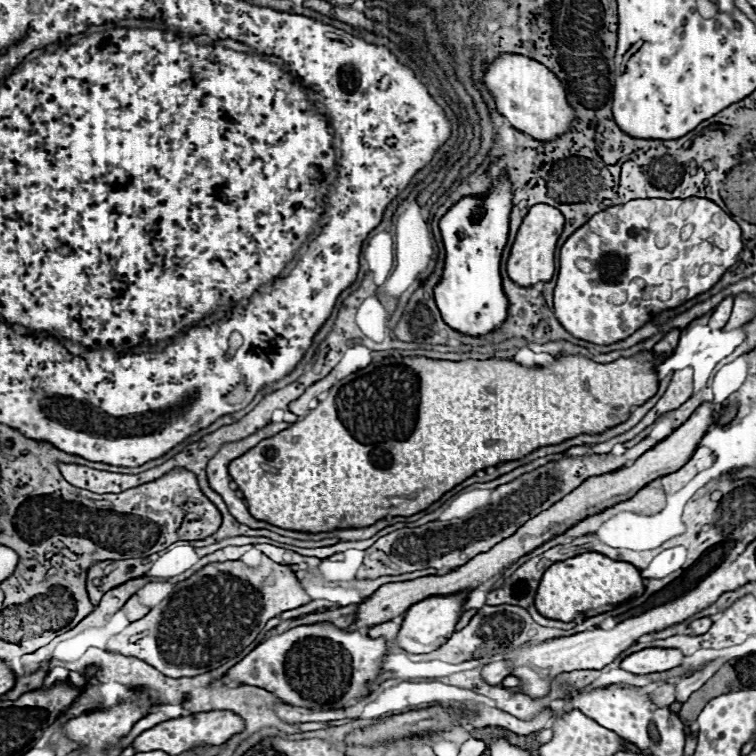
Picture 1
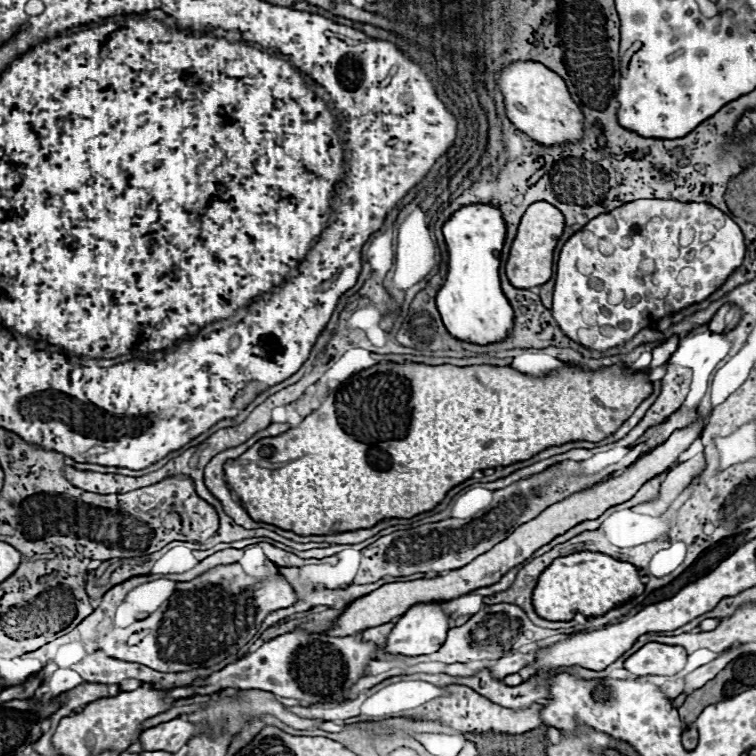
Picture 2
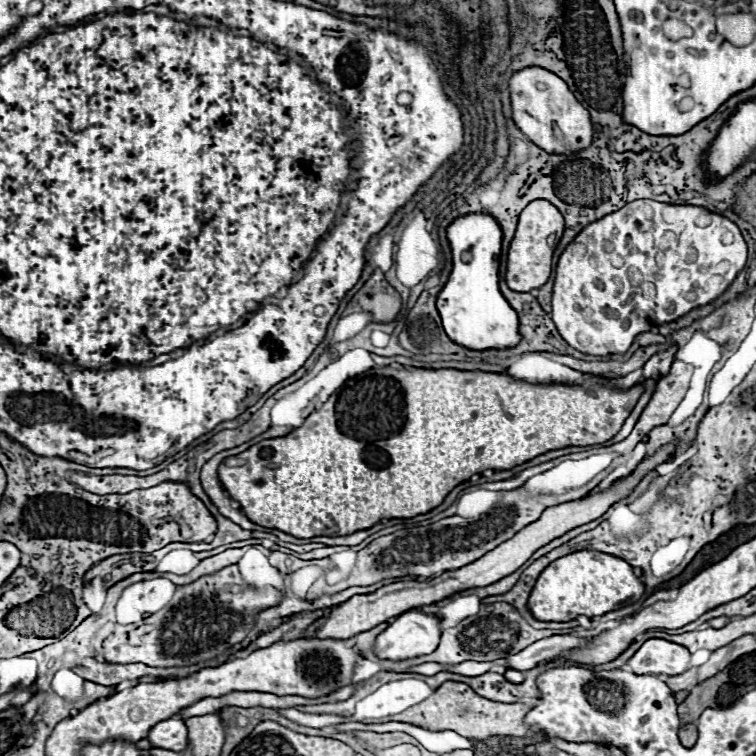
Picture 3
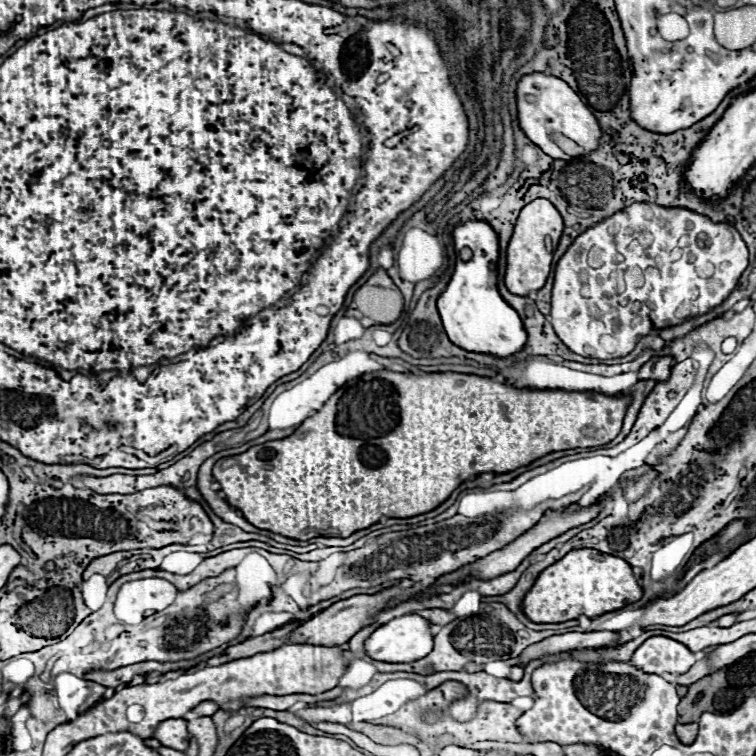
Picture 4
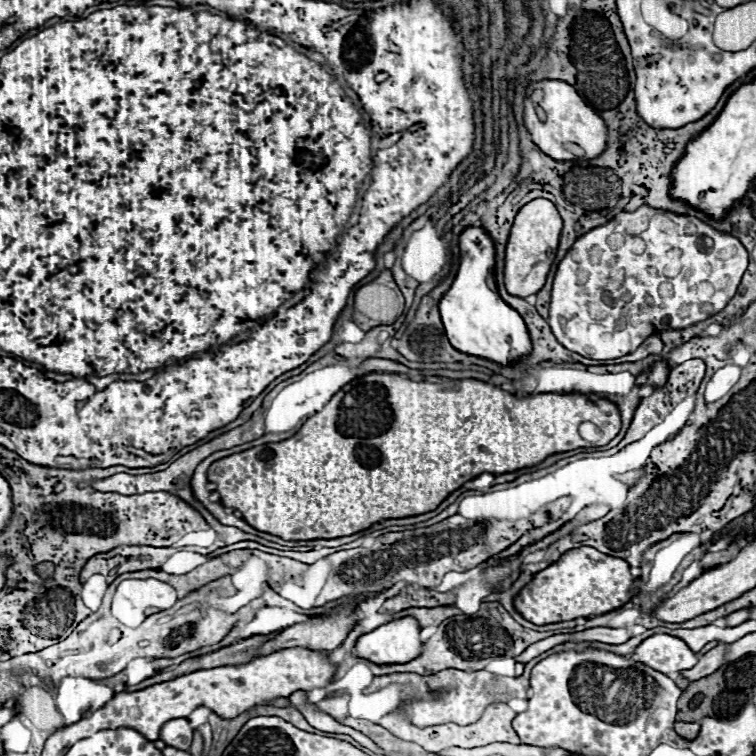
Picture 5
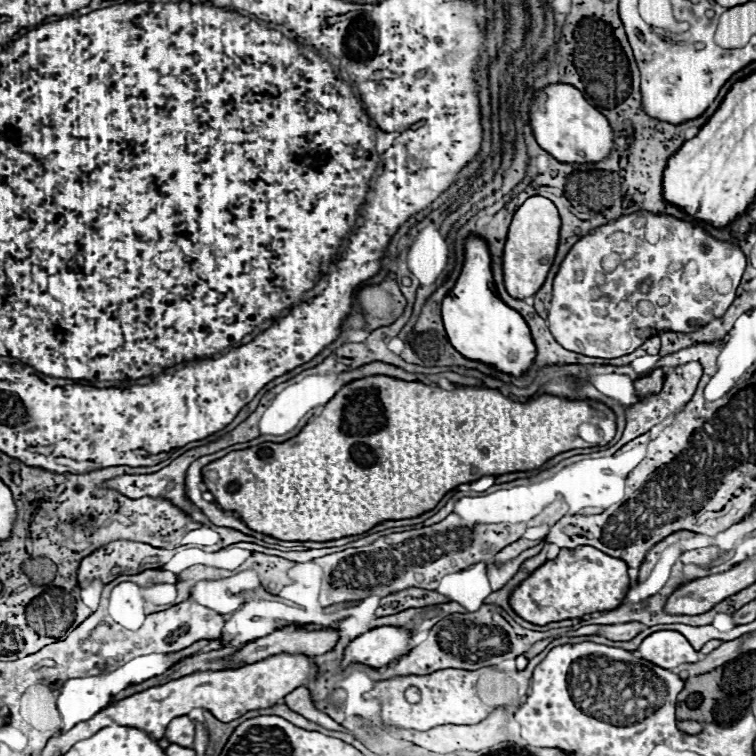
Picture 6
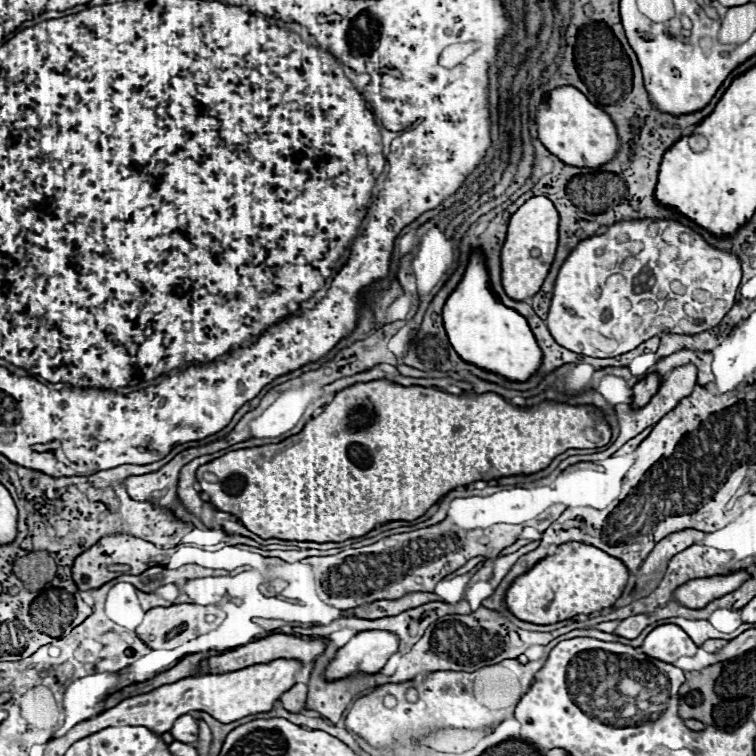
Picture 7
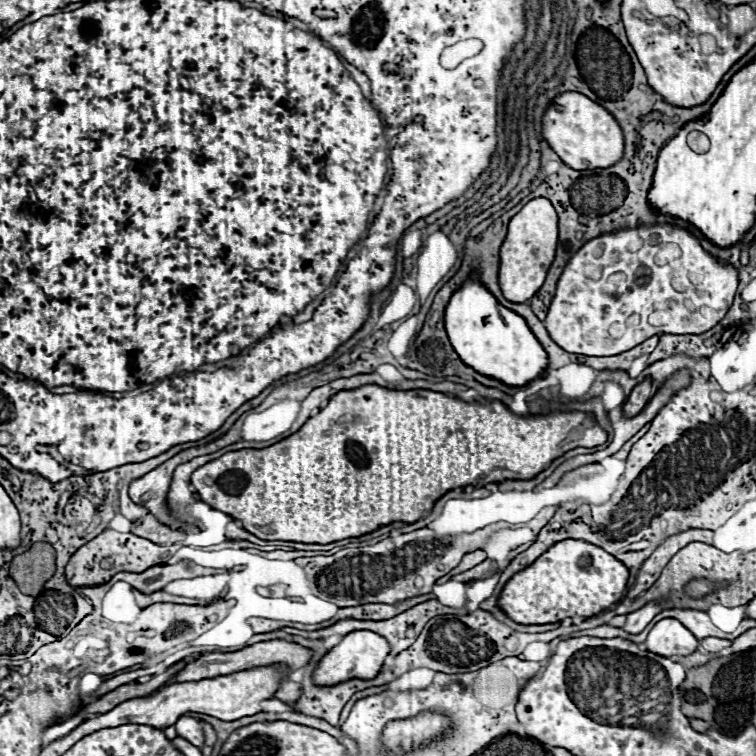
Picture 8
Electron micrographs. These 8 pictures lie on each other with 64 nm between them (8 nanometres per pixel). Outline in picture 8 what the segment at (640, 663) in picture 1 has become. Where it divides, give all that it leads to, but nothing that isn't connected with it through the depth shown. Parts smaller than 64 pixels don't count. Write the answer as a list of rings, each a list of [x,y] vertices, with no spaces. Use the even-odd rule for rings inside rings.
[[[664,618],[660,620],[646,638],[646,650],[658,652],[658,656],[688,656],[698,648],[698,640],[686,630],[678,620]]]

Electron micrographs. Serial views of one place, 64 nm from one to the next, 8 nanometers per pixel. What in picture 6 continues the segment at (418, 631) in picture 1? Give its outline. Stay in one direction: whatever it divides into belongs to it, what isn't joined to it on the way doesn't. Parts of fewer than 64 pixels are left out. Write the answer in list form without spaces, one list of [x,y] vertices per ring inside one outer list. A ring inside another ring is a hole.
[[[380,626],[374,628],[350,642],[344,652],[344,666],[350,662],[362,662],[372,668],[380,668],[390,664],[392,660],[400,660],[406,656],[410,648],[412,632],[396,626]]]

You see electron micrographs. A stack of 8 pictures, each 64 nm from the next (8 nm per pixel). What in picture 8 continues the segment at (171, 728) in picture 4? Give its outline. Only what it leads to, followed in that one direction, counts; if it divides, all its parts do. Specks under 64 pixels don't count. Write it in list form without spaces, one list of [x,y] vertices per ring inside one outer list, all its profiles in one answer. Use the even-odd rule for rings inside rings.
[[[182,716],[182,718],[174,724],[174,728],[176,728],[176,734],[178,734],[180,738],[190,740],[190,744],[194,744],[194,746],[198,746],[198,748],[202,746],[204,736],[202,736],[202,726],[200,726],[198,720],[194,720],[194,718],[190,718],[190,716]]]

